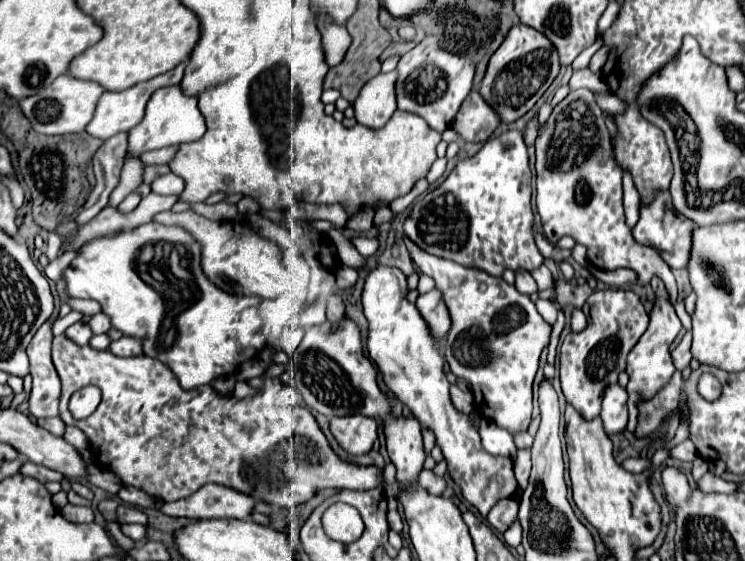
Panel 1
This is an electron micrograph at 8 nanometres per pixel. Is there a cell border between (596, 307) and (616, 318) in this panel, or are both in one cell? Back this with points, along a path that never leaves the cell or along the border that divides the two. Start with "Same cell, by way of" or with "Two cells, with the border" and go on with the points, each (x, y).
Same cell, by way of (611, 316)

